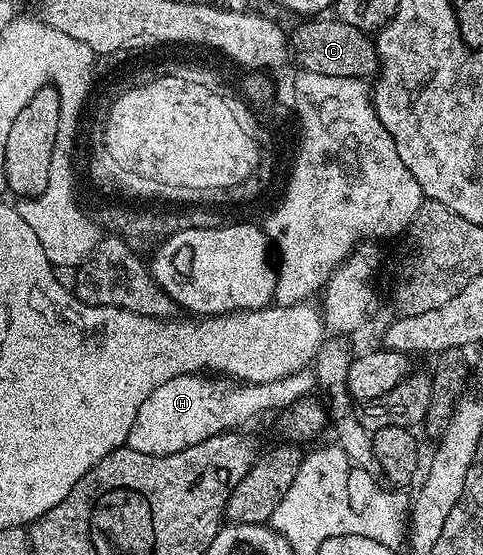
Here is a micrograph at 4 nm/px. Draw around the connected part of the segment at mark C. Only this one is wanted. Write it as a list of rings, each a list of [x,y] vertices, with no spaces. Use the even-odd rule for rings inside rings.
[[[314,16],[289,35],[292,58],[308,72],[320,72],[320,76],[348,76],[370,80],[378,73],[378,48],[375,39],[367,31],[352,28],[333,16]]]

